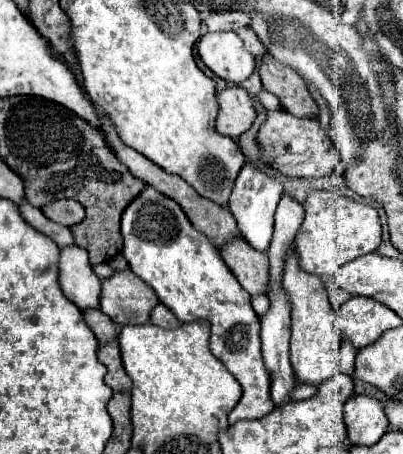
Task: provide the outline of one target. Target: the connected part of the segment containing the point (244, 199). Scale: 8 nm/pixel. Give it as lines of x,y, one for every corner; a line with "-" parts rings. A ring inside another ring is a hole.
244,166
234,182
232,194
228,208
232,216
238,222
238,230
244,236
244,240
258,252
266,252
270,242
272,242
272,232
274,232
274,212
282,196
282,184
264,172
256,170
254,166

